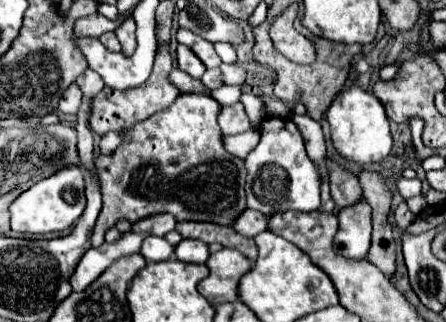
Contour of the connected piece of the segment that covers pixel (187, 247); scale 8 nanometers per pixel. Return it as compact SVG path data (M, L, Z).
M182 239L174 251L178 261L184 263L204 263L208 259L208 245L198 239Z

